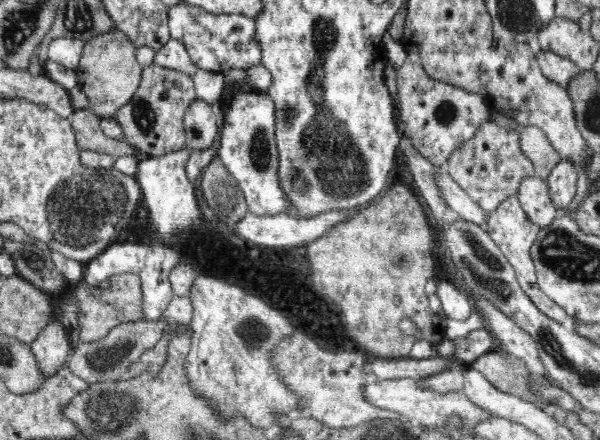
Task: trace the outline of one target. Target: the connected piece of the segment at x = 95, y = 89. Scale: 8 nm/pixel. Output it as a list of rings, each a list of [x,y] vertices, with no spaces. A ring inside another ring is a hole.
[[[117,27],[87,40],[79,65],[74,69],[80,87],[88,97],[87,109],[101,118],[114,118],[139,91],[142,65],[137,62],[136,46]]]

